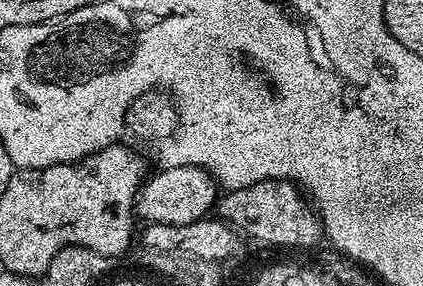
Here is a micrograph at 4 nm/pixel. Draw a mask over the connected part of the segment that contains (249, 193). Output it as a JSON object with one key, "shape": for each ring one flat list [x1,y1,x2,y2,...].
{"shape":[[256,181,242,189,222,192,217,198,215,213,230,229,241,235,246,233,253,241,262,241,265,247,313,245,323,237,318,214,291,181]]}

